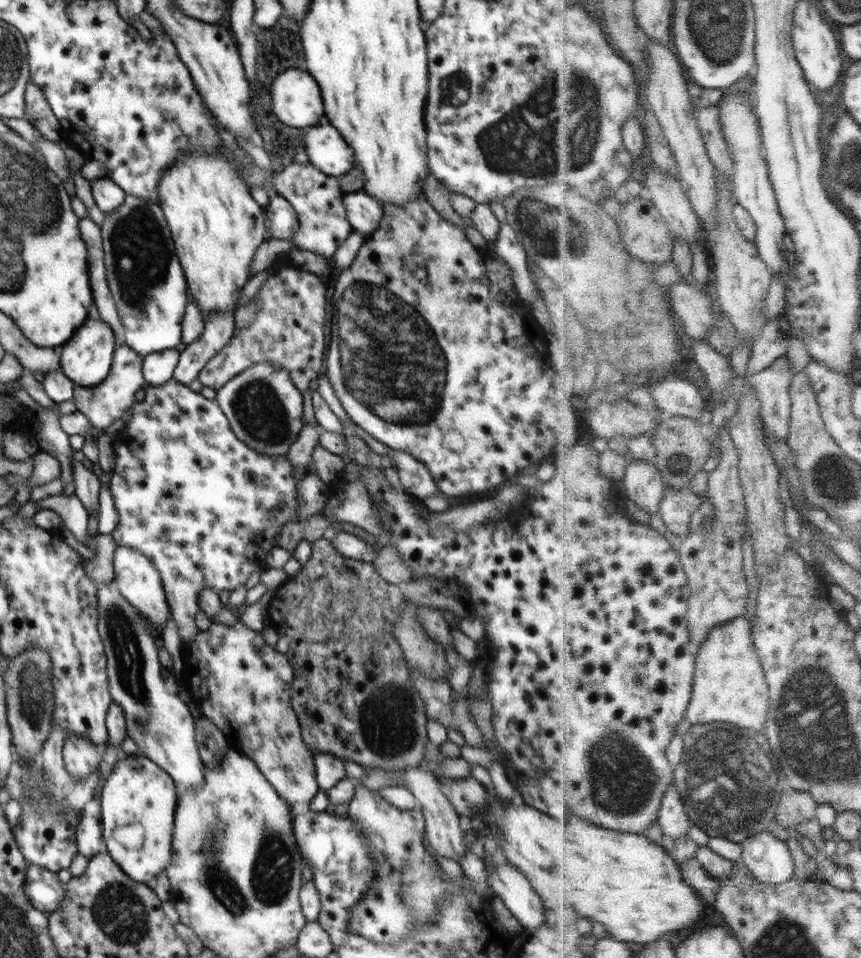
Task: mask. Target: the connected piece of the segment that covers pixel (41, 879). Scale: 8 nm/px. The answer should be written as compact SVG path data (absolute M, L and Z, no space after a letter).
M30 865L24 891L34 908L50 913L61 905L65 895L65 886L60 883L56 873L40 866Z

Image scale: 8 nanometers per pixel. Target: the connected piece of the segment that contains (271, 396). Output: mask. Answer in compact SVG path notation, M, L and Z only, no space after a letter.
M257 363L226 382L224 387L216 391L214 402L227 416L234 434L245 445L270 458L286 455L306 425L302 420L303 394L287 371L268 363Z

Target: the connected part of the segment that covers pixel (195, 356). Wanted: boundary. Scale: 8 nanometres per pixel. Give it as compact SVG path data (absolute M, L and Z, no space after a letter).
M234 312L210 313L204 319L204 333L194 343L187 345L179 355L178 365L173 373L173 378L186 386L199 378L206 364L230 342L234 335Z

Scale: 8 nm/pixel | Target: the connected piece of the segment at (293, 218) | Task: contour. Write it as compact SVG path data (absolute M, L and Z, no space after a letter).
M280 193L269 195L269 203L264 209L268 238L290 239L298 230L299 220L294 207Z

